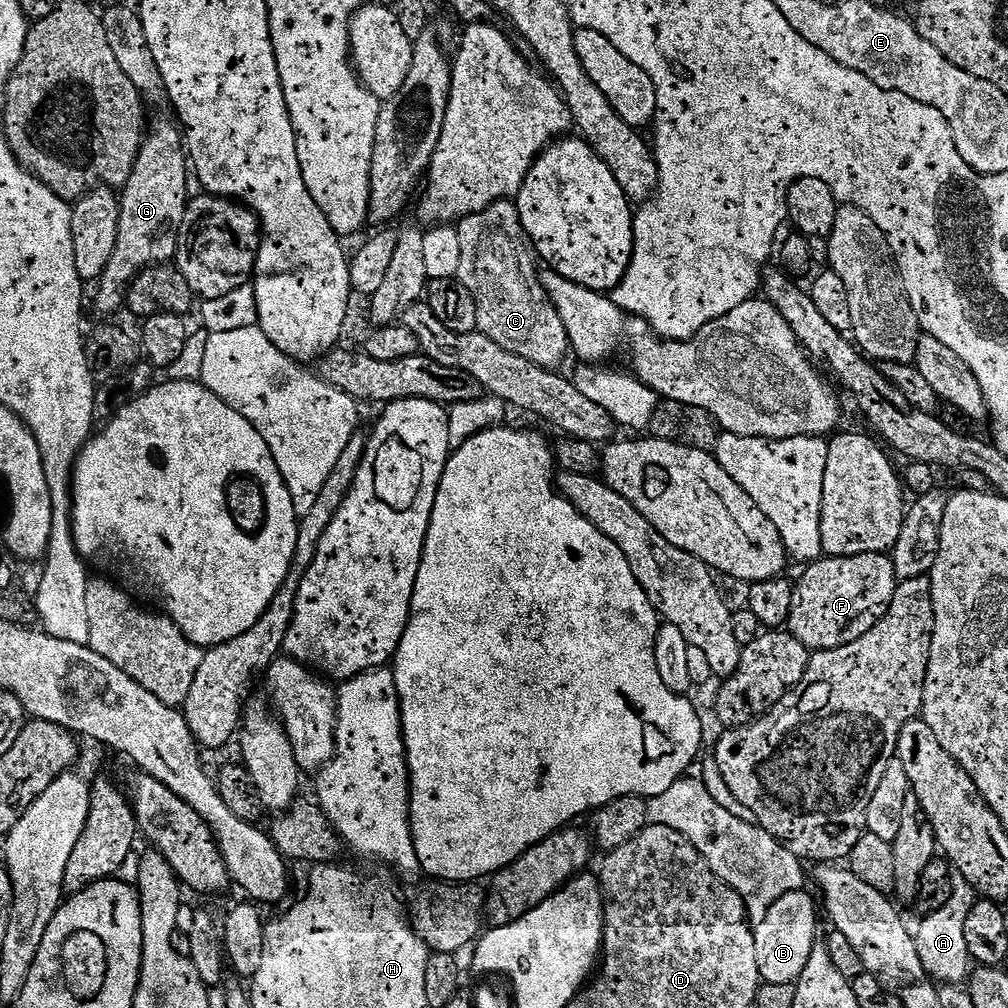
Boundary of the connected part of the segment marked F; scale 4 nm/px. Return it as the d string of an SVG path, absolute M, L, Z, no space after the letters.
M882 552L850 556L821 557L809 563L800 580L793 585L794 599L791 603L790 618L787 629L792 636L798 638L809 651L836 649L838 646L849 645L850 642L862 638L885 616L897 592L899 578L891 555Z

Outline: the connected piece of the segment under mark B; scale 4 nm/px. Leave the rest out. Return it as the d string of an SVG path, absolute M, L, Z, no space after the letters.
M801 890L778 898L778 902L774 902L774 906L770 906L766 918L762 918L762 922L755 925L754 954L758 954L758 970L761 981L765 984L773 984L774 982L796 984L802 970L806 970L806 962L810 962L810 954L818 942L818 936L816 936L816 908L818 912L818 904L817 901L815 904L806 893L807 891Z

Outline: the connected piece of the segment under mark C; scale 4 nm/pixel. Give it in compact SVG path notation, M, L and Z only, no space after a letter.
M512 200L494 202L485 212L470 214L465 220L459 221L458 231L462 242L462 262L458 265L458 279L462 286L466 286L466 290L470 290L470 294L474 294L480 333L490 338L490 342L498 342L502 350L518 354L518 358L526 358L526 362L534 362L534 366L549 370L559 369L559 364L570 356L566 326L562 326L558 310L540 285L542 268L538 263L536 248L522 226L522 218L515 203Z

